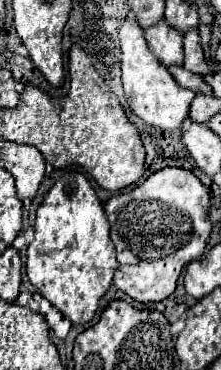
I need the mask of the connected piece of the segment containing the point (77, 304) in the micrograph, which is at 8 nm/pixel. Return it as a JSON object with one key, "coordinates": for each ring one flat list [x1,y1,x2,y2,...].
{"coordinates":[[71,171,55,181,37,209,35,239,27,247,25,271,35,287,73,325,85,325,95,317,99,301,111,287,117,269,115,245,109,239,109,223,99,197,83,173]]}

